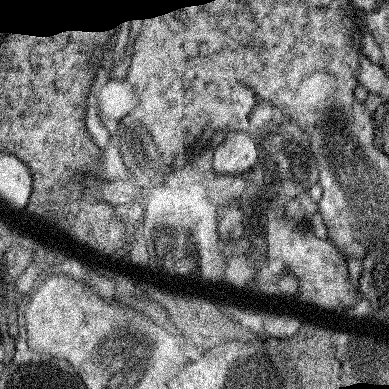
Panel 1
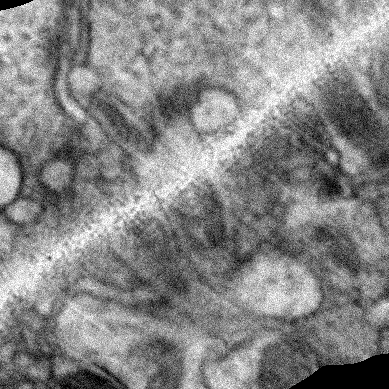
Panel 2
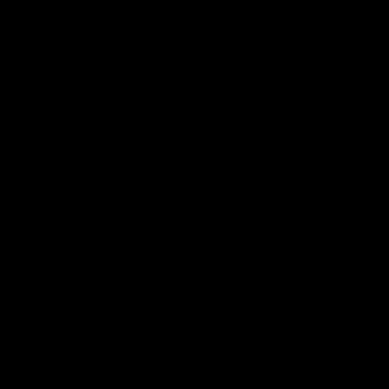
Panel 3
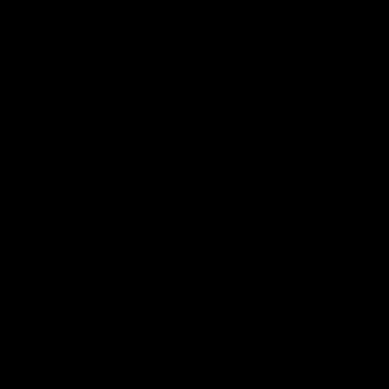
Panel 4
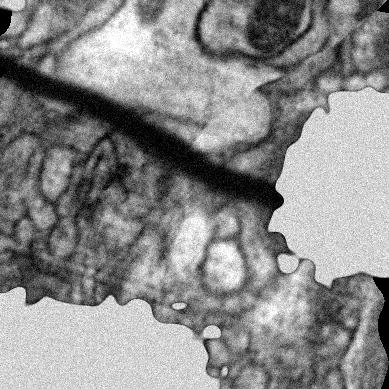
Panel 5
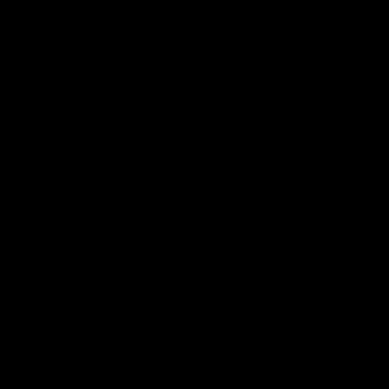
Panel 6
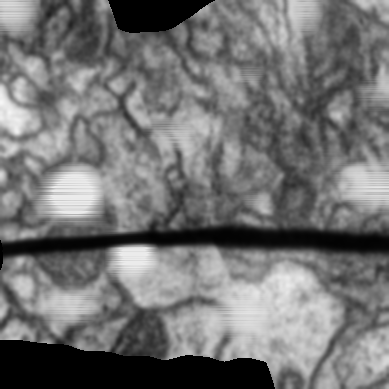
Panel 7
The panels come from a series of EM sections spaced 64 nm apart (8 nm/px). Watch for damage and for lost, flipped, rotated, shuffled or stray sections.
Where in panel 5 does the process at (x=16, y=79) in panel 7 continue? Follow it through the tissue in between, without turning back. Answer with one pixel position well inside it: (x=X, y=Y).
(x=350, y=305)

